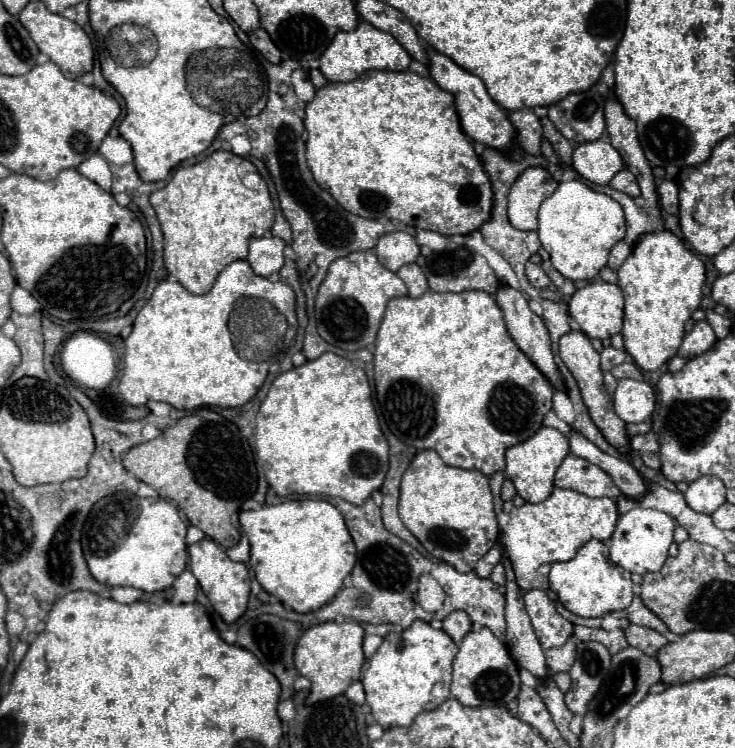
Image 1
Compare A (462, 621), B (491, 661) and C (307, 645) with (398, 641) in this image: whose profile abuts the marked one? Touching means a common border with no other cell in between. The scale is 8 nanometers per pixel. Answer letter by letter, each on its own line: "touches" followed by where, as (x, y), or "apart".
A: touches (449, 636)
B: touches (452, 670)
C: touches (362, 669)

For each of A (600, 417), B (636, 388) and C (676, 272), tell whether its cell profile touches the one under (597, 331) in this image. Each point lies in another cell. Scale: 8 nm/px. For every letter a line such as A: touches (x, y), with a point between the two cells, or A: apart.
A: touches (585, 334)
B: apart
C: touches (624, 305)

